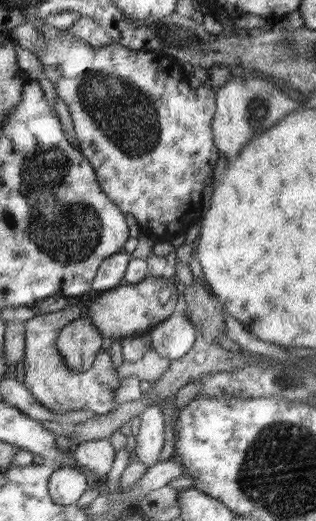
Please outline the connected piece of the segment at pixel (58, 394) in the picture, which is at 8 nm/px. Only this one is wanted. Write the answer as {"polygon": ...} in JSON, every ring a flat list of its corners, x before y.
{"polygon":[[72,303,57,312,39,313,23,322,26,328,25,352,22,360,22,366,24,368,23,383,42,406,46,406,48,410,52,410,52,412,56,412,56,414,68,414,68,412,74,412,74,410,78,410,78,412,92,410,92,412,96,412,96,414,103,415,109,413,114,408,114,396,116,396,116,390,118,390,120,380,122,379,118,377,109,350,101,348,98,353,96,353,94,363,92,363,92,366,90,366,88,370,74,371,70,369,70,366,66,365,65,358,62,357,62,354,60,354,60,351,57,349,57,337,60,336,61,330,64,329,69,322,80,317,80,314,82,314,82,310]]}

